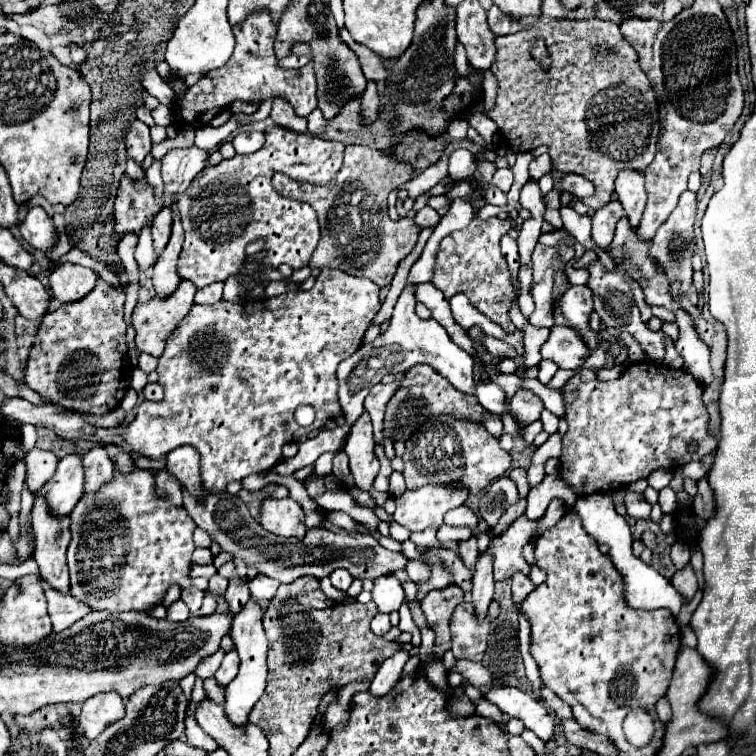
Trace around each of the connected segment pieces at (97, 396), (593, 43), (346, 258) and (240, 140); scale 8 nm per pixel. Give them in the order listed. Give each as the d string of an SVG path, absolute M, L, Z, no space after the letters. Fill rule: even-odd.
M99 279L91 295L81 301L61 305L59 309L47 313L41 321L41 327L35 335L35 343L27 357L25 385L41 395L43 401L61 405L67 411L87 413L87 415L105 415L113 411L131 383L131 361L127 355L125 343L125 319L123 319L125 291Z
M557 19L551 23L535 21L523 25L521 31L513 35L497 37L495 45L497 45L497 59L495 65L491 67L491 73L499 83L497 99L495 107L483 111L483 115L495 121L497 131L515 153L533 151L539 145L549 147L549 155L557 171L583 175L595 185L595 195L589 199L581 199L587 207L595 211L613 201L611 199L615 191L613 183L619 171L631 169L643 173L649 167L649 163L655 157L659 139L657 99L647 75L639 67L635 49L623 39L619 25L599 19L589 19L589 21ZM535 39L543 39L547 43L549 55L553 59L549 71L543 71L543 67L531 57L531 45Z
M347 145L343 167L331 183L311 185L277 173L273 177L273 187L283 197L305 201L317 211L321 241L309 261L311 269L333 267L353 277L367 277L379 287L385 287L391 283L399 261L413 251L421 233L413 217L391 221L387 215L387 195L413 175L411 165L397 161L397 157L361 145Z
M251 131L251 133L239 133L235 139L233 139L233 147L237 153L241 155L247 155L247 153L255 153L263 147L265 143L265 135L259 133L259 131Z

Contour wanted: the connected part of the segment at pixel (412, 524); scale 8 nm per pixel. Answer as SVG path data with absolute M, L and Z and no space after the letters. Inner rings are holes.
M425 485L415 491L405 491L397 501L393 519L409 531L423 531L427 527L441 527L443 515L461 507L469 497L465 487Z

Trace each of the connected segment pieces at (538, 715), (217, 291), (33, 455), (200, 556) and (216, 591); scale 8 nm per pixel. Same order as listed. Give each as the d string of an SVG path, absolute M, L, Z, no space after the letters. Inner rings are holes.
M495 687L487 693L485 699L495 703L509 717L521 719L525 727L531 729L545 743L553 739L555 735L553 715L547 713L547 709L537 699L533 699L531 693L525 693L515 687Z
M215 283L215 285L203 287L195 295L195 303L197 305L213 305L213 303L221 301L221 293L223 293L223 283Z
M33 447L27 457L25 457L25 465L27 465L27 489L33 493L33 491L39 491L43 483L47 483L55 469L57 469L57 463L59 459L51 453L51 451L43 451L43 449L37 449Z
M197 547L197 549L193 551L193 563L209 565L209 563L213 563L213 553L211 553L207 547Z
M215 575L215 577L209 579L209 587L207 587L209 593L213 593L213 595L221 595L221 593L225 593L225 589L227 589L227 579L225 579L225 577Z

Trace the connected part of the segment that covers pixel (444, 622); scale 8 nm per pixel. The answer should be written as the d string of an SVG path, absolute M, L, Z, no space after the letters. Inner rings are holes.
M451 585L451 589L445 591L435 591L429 593L421 601L421 609L427 617L427 625L435 631L435 647L433 655L437 659L443 659L445 651L451 649L451 633L449 633L449 623L455 607L463 603L463 589L457 585Z

